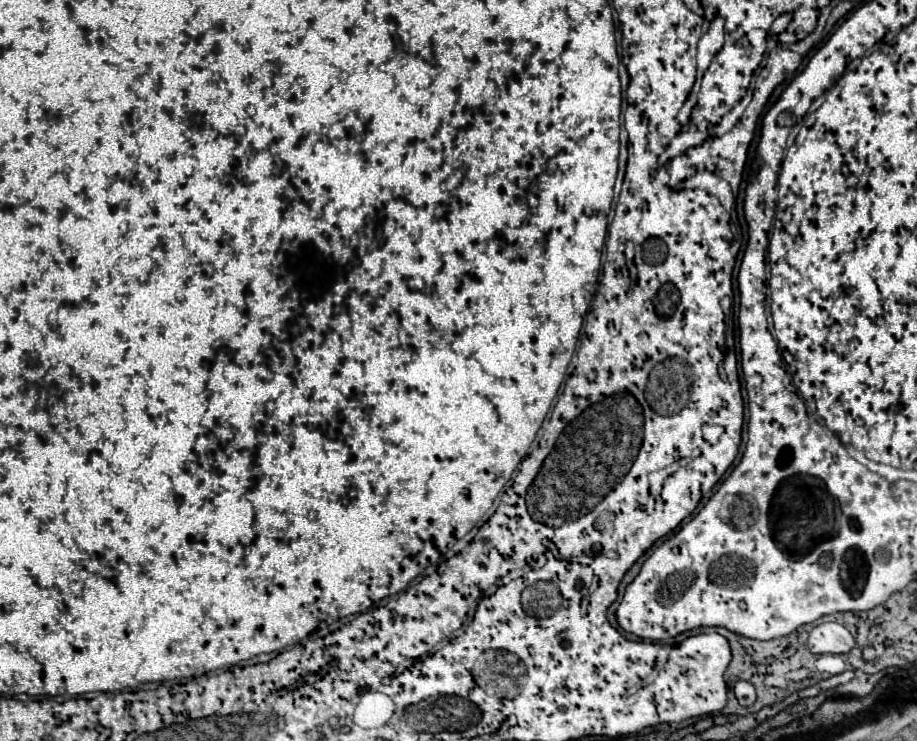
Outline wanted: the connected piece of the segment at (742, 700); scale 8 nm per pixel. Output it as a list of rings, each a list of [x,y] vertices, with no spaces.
[[[740,681],[734,685],[734,693],[736,693],[736,699],[740,705],[748,707],[756,701],[756,693],[754,693],[754,687],[748,683],[748,681]]]

